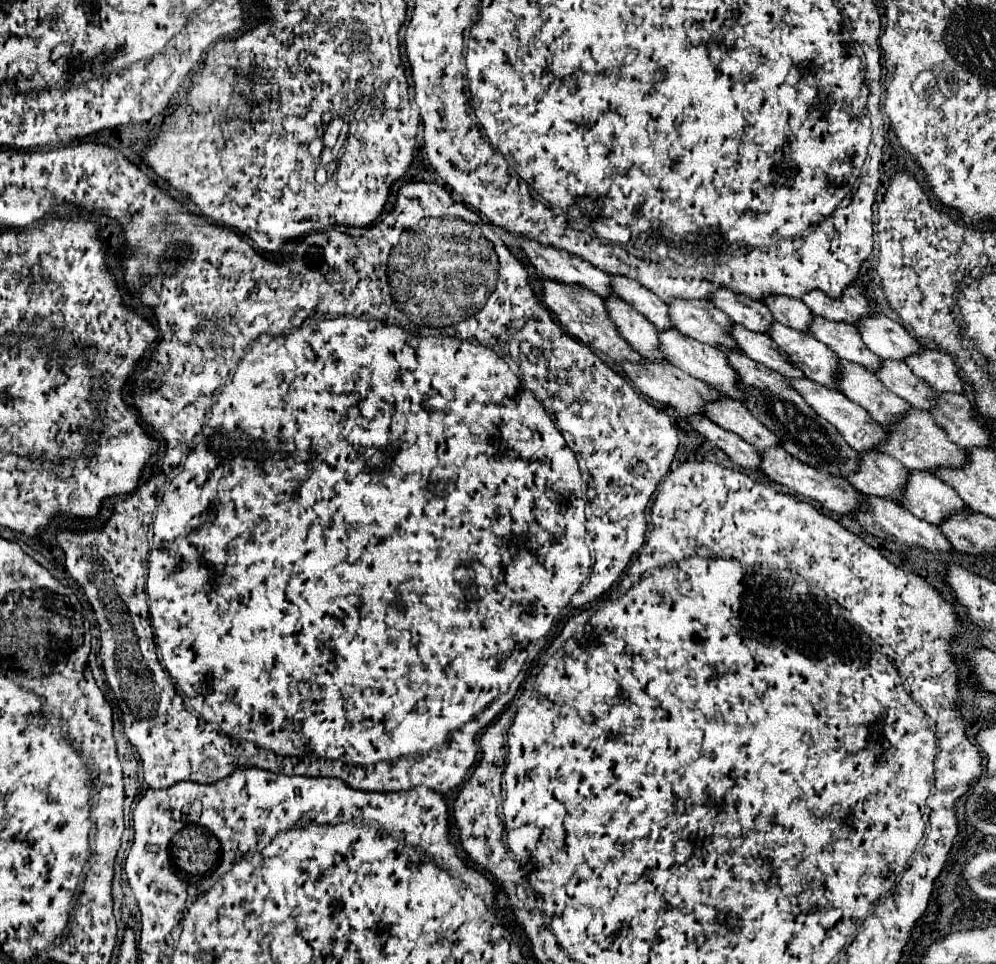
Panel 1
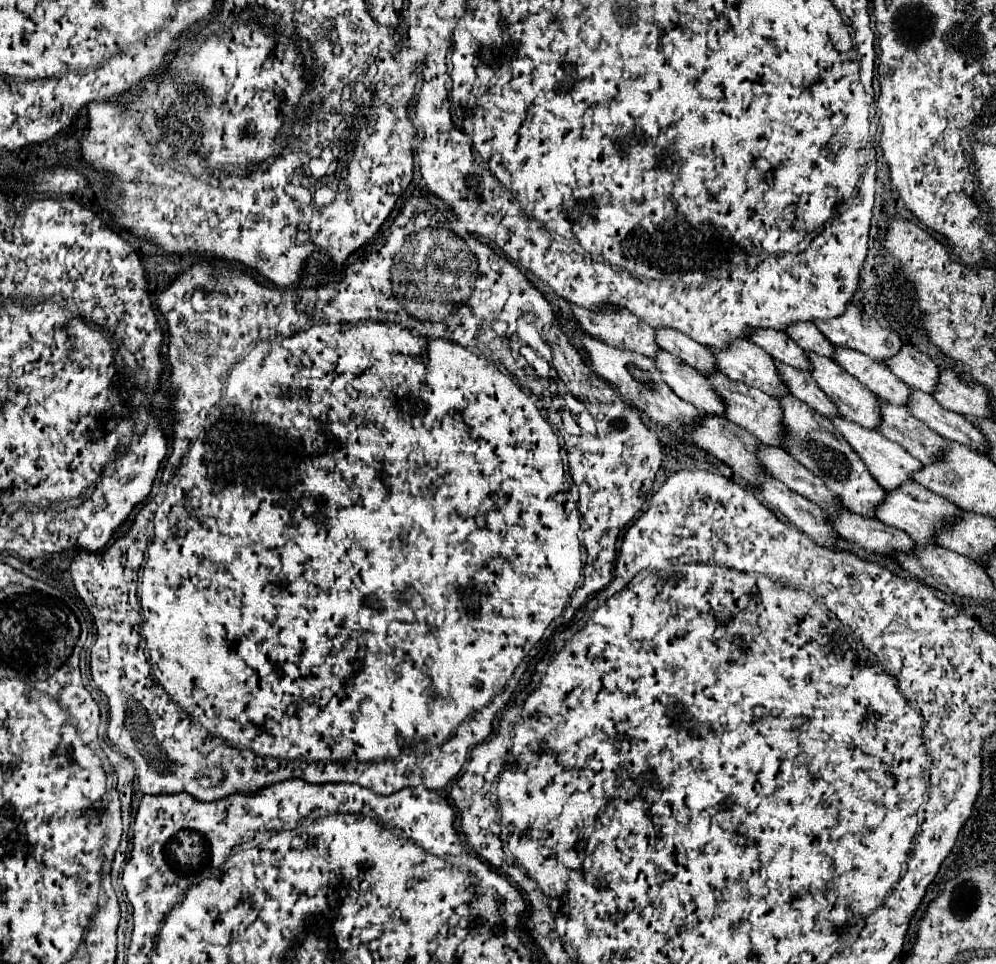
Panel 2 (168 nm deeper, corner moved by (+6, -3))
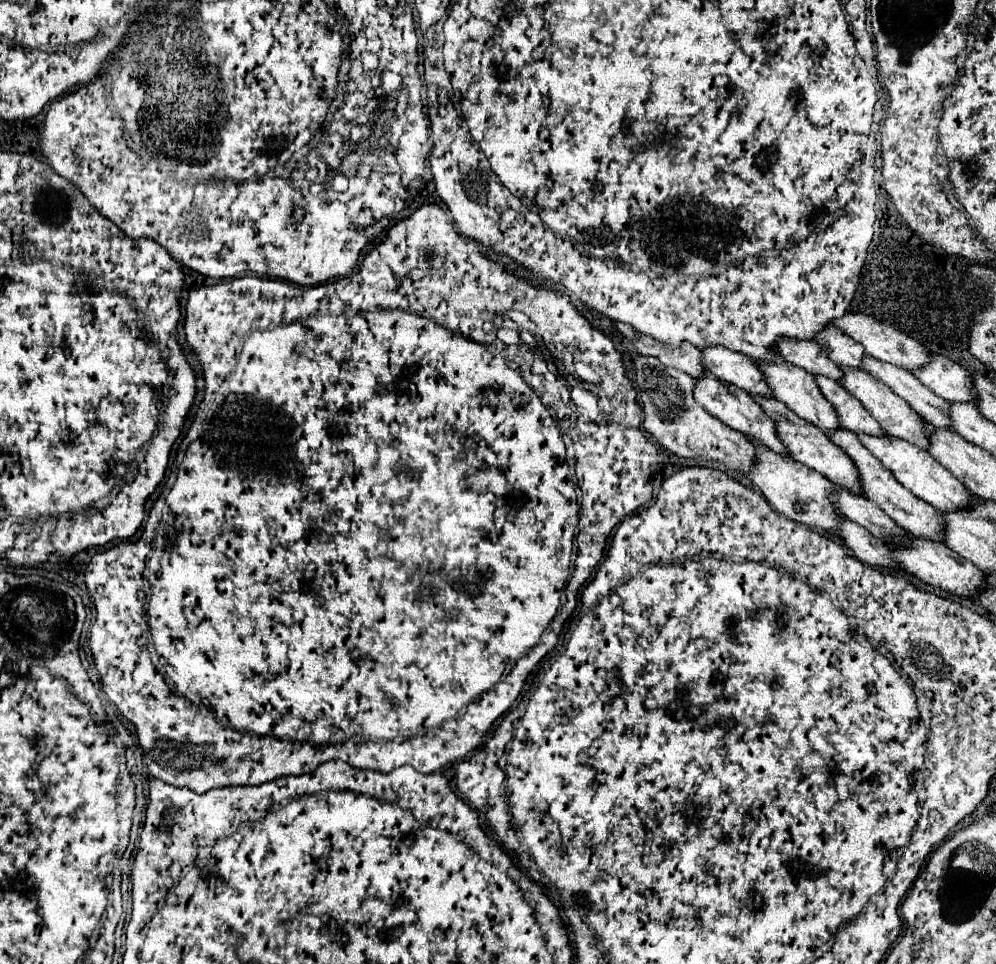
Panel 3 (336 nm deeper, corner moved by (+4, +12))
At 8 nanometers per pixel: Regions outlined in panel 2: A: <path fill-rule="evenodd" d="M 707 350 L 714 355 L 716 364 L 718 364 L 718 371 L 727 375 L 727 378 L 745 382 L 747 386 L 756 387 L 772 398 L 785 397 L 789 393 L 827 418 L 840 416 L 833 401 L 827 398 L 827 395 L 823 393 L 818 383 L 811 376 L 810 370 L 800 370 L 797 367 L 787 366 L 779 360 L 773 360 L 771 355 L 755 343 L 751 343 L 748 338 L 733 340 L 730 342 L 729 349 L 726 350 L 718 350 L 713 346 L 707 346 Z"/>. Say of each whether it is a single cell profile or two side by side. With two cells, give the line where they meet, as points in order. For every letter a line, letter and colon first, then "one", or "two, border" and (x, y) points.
A: two, border (774, 360), (773, 364), (777, 369), (777, 374), (789, 392)

